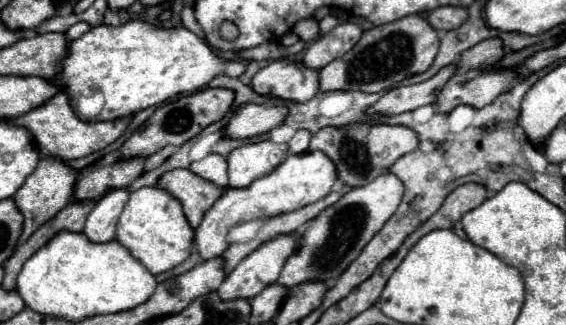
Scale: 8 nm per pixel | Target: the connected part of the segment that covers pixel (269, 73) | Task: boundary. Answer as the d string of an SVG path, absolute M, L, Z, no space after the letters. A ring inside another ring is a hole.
M276 59L262 67L254 75L252 87L260 95L274 95L298 103L310 101L320 91L318 71L304 65L300 67L288 59Z

